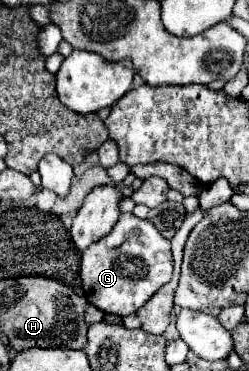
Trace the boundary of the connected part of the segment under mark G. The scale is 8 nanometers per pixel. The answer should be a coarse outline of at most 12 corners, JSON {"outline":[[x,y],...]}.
{"outline":[[121,213],[81,253],[85,297],[127,317],[173,275],[171,241]]}

